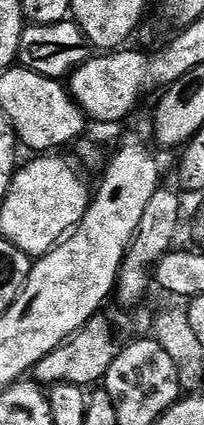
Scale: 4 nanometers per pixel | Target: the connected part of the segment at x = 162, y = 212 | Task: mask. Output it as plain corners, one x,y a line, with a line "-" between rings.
159,187
151,199
147,199
147,207
143,211
143,219
139,219
139,231
133,236
129,250
121,264
121,274
117,276
116,300
125,305
137,307
142,304
145,292
151,287
151,270
161,257
174,248
173,240
177,237
177,228
181,225
181,197
176,188

